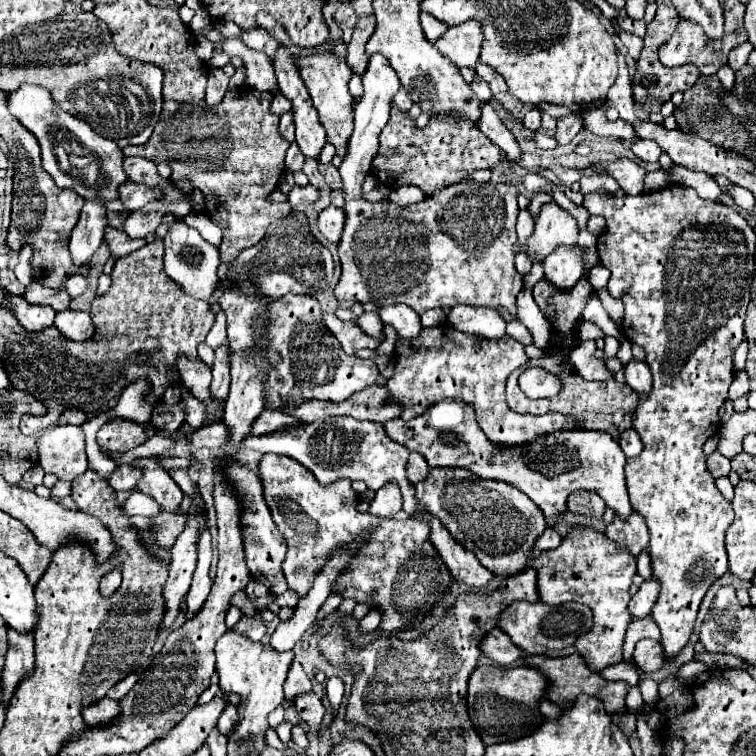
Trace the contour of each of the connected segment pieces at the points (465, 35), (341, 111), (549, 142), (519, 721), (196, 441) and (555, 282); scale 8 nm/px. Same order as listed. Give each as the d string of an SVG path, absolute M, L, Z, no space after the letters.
M468 20L464 24L448 28L446 34L442 34L438 42L434 42L434 46L458 68L462 66L474 68L480 56L480 44L482 44L482 30L476 20L472 22Z
M320 46L314 48L316 52L310 56L296 56L298 58L298 70L300 76L308 88L308 94L314 102L314 108L320 114L320 122L326 128L328 134L328 142L332 142L336 146L336 158L332 160L334 166L340 166L344 154L346 154L346 144L350 140L352 134L352 94L348 92L348 80L352 76L352 70L348 68L346 60L340 60L334 52L322 52Z
M534 132L532 134L532 140L536 142L536 146L538 148L542 148L542 150L552 150L552 148L556 148L556 140L554 140L554 136L552 134L548 134L548 132Z
M478 666L468 680L468 714L484 744L522 738L542 724L538 700L546 692L546 678L530 666Z
M216 422L214 426L202 426L190 436L190 440L194 448L210 448L212 452L218 452L222 446L226 446L226 424Z
M556 246L554 254L544 260L546 280L558 290L572 288L586 268L582 254L584 252L578 246Z

